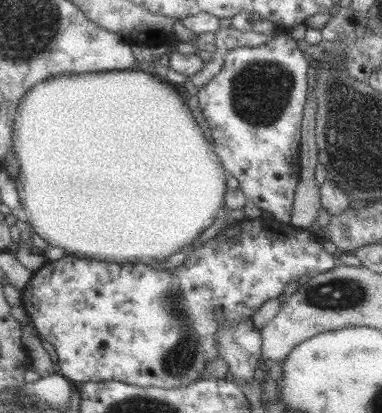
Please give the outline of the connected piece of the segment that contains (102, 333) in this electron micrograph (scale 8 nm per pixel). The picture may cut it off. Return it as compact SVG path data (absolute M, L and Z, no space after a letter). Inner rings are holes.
M258 216L255 219L245 217L239 221L226 223L226 226L214 238L186 250L184 264L174 268L172 272L156 270L156 268L146 266L146 264L134 264L132 266L132 264L116 264L116 262L96 262L96 260L77 258L74 255L67 254L60 260L47 262L41 270L35 273L28 287L22 291L22 306L25 308L30 324L35 327L41 338L51 343L56 349L61 366L60 374L75 384L116 380L134 386L150 387L153 385L164 389L184 388L191 382L196 382L202 378L202 370L205 370L210 361L217 358L218 347L217 342L215 342L215 334L219 324L231 324L231 322L251 319L255 310L258 310L262 303L282 295L284 286L288 282L298 280L300 276L309 276L311 279L313 276L327 272L339 264L336 259L337 256L326 254L321 243L322 240L308 229L300 230L300 228L290 226L289 222L283 223L271 217Z

